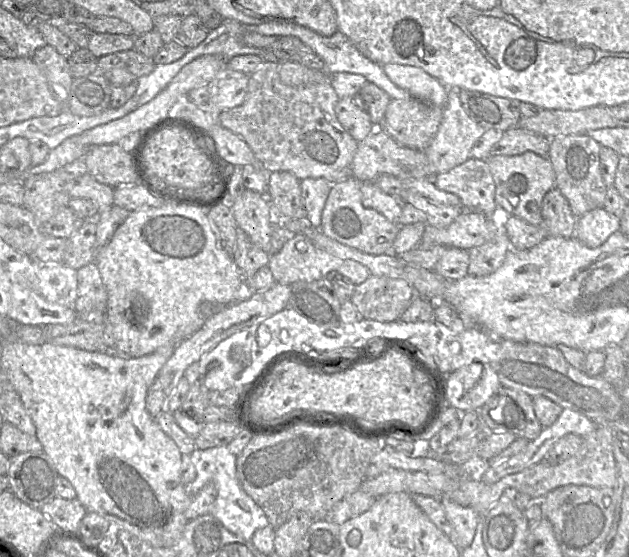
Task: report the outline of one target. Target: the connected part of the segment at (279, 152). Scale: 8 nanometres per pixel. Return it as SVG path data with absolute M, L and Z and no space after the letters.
M264 61L249 75L245 101L237 107L221 111L219 124L242 138L251 148L261 166L268 172L291 172L299 180L323 178L331 184L348 178L351 176L351 164L358 141L337 119L335 107L339 97L331 82L299 87L287 86L279 78L279 62L285 61Z

